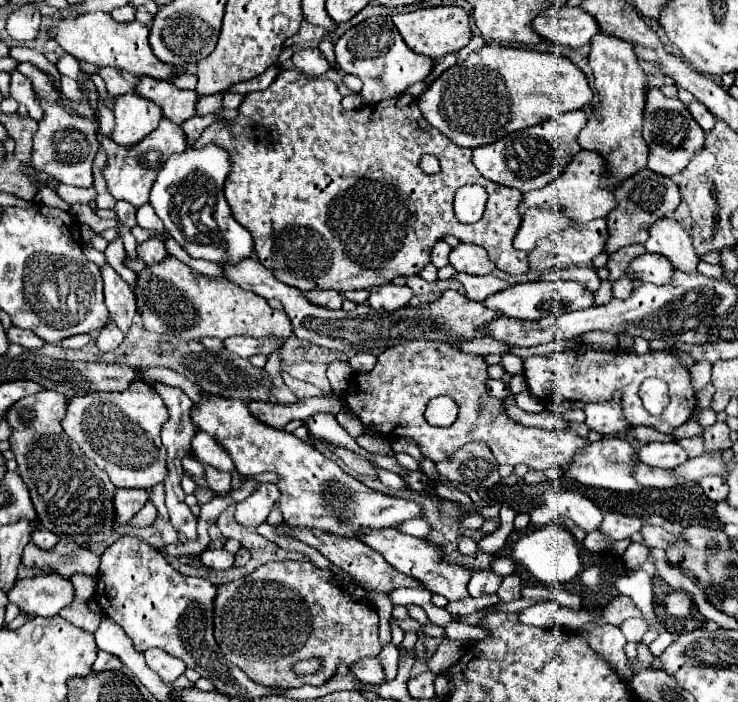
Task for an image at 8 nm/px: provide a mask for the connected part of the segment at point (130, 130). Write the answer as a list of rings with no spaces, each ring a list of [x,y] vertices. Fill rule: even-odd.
[[[141,95],[117,97],[113,115],[115,115],[113,141],[123,147],[137,145],[143,137],[157,129],[161,121],[161,109],[153,105],[153,101],[145,101]]]

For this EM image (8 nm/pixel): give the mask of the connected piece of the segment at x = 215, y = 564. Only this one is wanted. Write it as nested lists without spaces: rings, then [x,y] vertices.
[[[205,549],[205,551],[199,555],[199,559],[201,559],[201,563],[203,563],[205,567],[219,571],[219,569],[231,569],[235,557],[233,557],[231,553],[227,553],[225,549]]]

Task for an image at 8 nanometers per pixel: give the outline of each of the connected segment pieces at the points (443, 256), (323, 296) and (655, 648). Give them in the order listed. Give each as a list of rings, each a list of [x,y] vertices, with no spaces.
[[[445,241],[435,243],[435,247],[433,247],[433,251],[431,251],[431,263],[433,263],[437,269],[445,267],[445,265],[449,263],[449,253],[451,253],[451,247],[449,247]]]
[[[307,291],[305,297],[313,303],[313,305],[319,305],[319,307],[327,307],[327,309],[341,309],[341,303],[343,303],[343,297],[341,293],[337,291]]]
[[[663,631],[651,645],[649,645],[649,649],[651,649],[651,653],[655,655],[655,657],[659,657],[669,645],[671,645],[671,641],[673,641],[673,633],[669,633],[669,631]]]

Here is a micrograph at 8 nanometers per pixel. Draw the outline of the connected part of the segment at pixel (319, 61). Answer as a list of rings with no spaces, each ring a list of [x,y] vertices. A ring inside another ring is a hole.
[[[299,49],[293,53],[291,61],[297,69],[301,69],[305,75],[323,75],[329,69],[329,63],[325,63],[325,57],[319,49]]]

